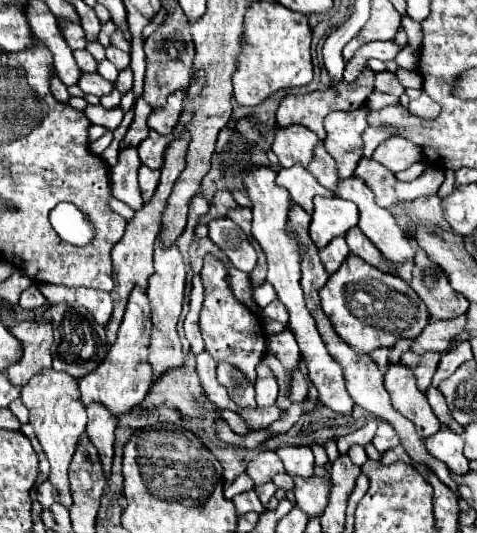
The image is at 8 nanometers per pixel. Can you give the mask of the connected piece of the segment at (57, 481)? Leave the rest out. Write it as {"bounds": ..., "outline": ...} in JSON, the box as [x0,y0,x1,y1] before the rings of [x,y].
{"bounds":[21,368,87,510],"outline":[[[53,368],[41,370],[41,374],[31,378],[29,384],[21,388],[21,400],[29,410],[29,424],[33,426],[33,432],[41,442],[43,452],[51,464],[49,482],[57,490],[57,502],[63,504],[67,510],[71,510],[73,500],[71,500],[67,472],[69,472],[71,458],[77,450],[79,438],[85,432],[85,424],[87,424],[87,412],[79,402],[79,384],[73,376],[65,372],[55,372]]]}

